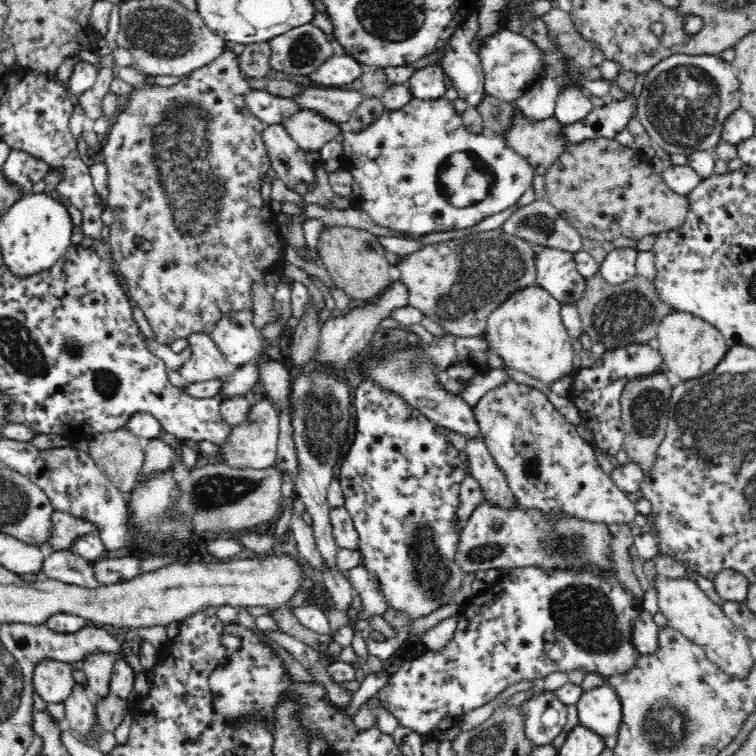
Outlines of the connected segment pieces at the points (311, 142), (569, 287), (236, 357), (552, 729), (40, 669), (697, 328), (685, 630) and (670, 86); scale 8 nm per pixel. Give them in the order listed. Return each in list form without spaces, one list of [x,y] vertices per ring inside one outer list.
[[[301,109],[282,125],[296,141],[296,145],[305,151],[321,149],[327,142],[342,137],[343,131],[347,129],[346,126],[335,124],[317,112],[306,109]]]
[[[536,247],[534,264],[536,284],[544,287],[563,304],[577,304],[586,288],[587,279],[578,271],[574,253],[552,247]]]
[[[253,311],[228,312],[209,335],[225,360],[234,368],[252,363],[265,342],[253,324]]]
[[[541,680],[535,681],[534,693],[519,709],[525,714],[525,737],[533,746],[544,746],[552,743],[564,730],[568,708],[554,695],[554,691],[541,689]]]
[[[45,658],[35,664],[32,685],[46,702],[63,703],[76,684],[72,672],[71,663]]]
[[[668,312],[660,322],[654,345],[664,360],[664,368],[675,372],[681,381],[691,380],[714,370],[728,353],[727,340],[714,326],[688,312]]]
[[[660,574],[655,576],[654,587],[658,593],[659,611],[667,618],[672,628],[680,631],[688,640],[700,645],[706,656],[718,665],[722,672],[731,677],[745,677],[755,664],[750,652],[747,637],[725,615],[724,607],[712,602],[698,587],[696,581],[678,577],[666,578]]]
[[[672,55],[646,74],[637,98],[637,119],[652,143],[669,154],[712,151],[721,140],[724,120],[739,110],[740,81],[735,68],[718,55]]]

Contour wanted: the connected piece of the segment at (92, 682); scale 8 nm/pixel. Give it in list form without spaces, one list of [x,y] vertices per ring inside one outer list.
[[[98,652],[88,654],[83,661],[82,670],[87,678],[87,685],[96,694],[97,700],[110,694],[110,678],[112,676],[114,663],[119,659],[118,654]]]

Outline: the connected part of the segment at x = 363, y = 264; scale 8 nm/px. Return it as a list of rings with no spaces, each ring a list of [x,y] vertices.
[[[350,226],[324,228],[316,249],[320,256],[320,265],[326,266],[335,285],[352,299],[372,301],[382,294],[382,290],[395,282],[390,276],[392,265],[386,257],[387,250],[378,241],[378,237],[367,230]]]

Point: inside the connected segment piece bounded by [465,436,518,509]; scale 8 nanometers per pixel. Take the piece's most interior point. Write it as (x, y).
(493, 484)

